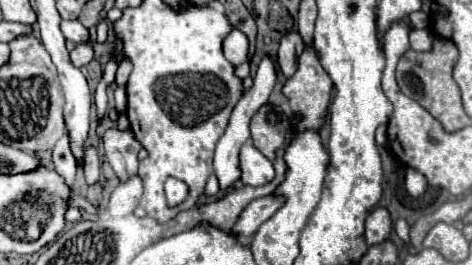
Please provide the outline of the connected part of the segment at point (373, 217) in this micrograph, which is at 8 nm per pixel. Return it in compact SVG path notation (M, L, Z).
M377 206L375 210L369 212L369 216L365 220L363 238L365 238L367 246L371 246L371 244L379 244L379 242L387 240L389 238L389 232L391 232L389 212L387 212L387 208Z

